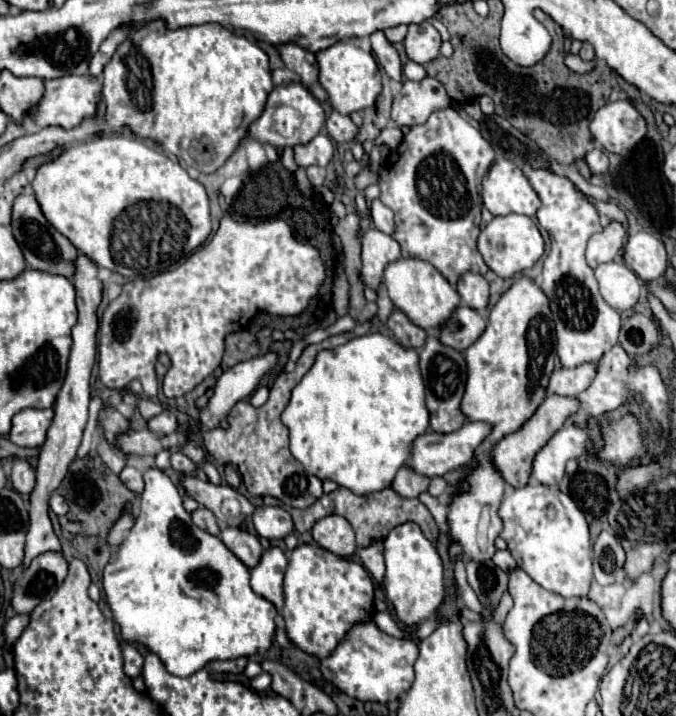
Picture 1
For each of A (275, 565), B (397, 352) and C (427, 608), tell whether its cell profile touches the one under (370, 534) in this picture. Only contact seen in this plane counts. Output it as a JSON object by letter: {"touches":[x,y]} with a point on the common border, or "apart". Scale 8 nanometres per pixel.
{"A":"apart","B":{"touches":[363,494]},"C":{"touches":[416,525]}}

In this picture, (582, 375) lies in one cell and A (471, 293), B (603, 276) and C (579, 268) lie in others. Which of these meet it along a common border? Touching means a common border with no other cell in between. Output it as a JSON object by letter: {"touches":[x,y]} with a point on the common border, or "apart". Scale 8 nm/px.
{"A":"apart","B":"apart","C":{"touches":[575,366]}}

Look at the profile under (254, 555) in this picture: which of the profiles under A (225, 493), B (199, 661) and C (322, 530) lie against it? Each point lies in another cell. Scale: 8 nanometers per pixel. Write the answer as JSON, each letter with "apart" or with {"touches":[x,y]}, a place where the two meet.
{"A":{"touches":[231,526]},"B":{"touches":[233,553]},"C":"apart"}

